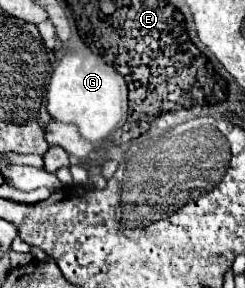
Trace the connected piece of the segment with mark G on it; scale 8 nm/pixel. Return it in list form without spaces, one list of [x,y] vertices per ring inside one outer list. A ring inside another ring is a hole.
[[[65,54],[53,70],[47,88],[47,112],[57,122],[75,124],[85,140],[101,144],[111,136],[111,132],[117,130],[127,114],[127,84],[123,76],[101,58]]]

